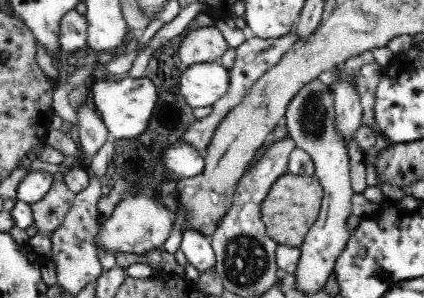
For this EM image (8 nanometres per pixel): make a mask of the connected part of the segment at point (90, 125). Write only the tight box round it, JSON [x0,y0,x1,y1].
[76,102,111,160]

